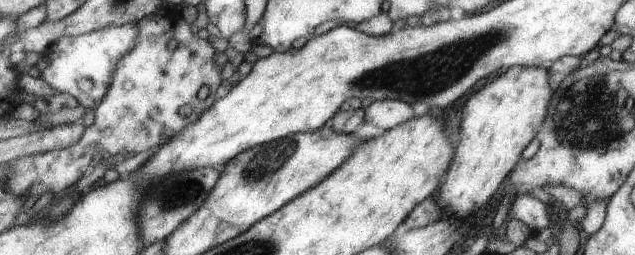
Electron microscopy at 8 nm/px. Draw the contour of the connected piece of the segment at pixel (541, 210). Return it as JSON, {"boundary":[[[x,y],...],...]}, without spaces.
{"boundary":[[[530,194],[519,195],[512,201],[511,215],[531,229],[531,237],[551,225],[547,205]]]}

